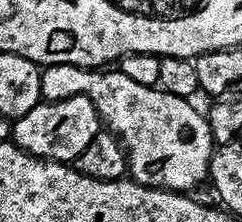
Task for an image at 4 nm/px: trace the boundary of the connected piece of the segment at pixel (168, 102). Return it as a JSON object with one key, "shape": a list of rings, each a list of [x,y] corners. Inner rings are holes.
{"shape":[[[67,63],[47,64],[41,70],[41,95],[45,102],[67,100],[68,97],[86,95],[96,105],[101,126],[121,141],[126,150],[126,165],[129,178],[140,185],[159,187],[165,191],[193,192],[207,182],[210,173],[210,155],[214,151],[214,135],[210,131],[210,121],[193,107],[190,99],[181,99],[157,86],[145,87],[132,77],[124,77],[121,69],[86,69]]]}

